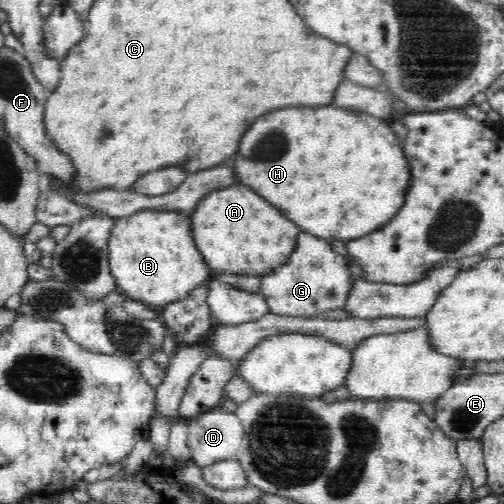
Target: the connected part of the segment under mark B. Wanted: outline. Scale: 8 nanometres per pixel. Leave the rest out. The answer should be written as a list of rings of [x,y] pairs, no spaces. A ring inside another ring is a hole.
[[[150,208],[140,210],[127,217],[116,218],[108,242],[108,260],[117,284],[116,288],[134,301],[142,301],[155,309],[159,309],[184,298],[191,290],[205,286],[213,277],[213,274],[208,272],[208,266],[206,266],[202,254],[198,252],[194,238],[192,238],[192,232],[191,215],[174,210]]]

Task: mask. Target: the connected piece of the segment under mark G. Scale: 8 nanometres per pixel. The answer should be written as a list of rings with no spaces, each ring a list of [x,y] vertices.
[[[302,232],[302,238],[298,238],[298,250],[290,256],[290,262],[262,277],[260,292],[276,315],[314,318],[343,305],[352,282],[349,265],[348,257],[333,251],[328,241]]]

